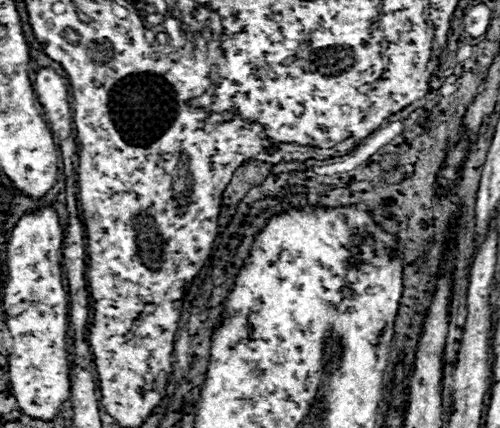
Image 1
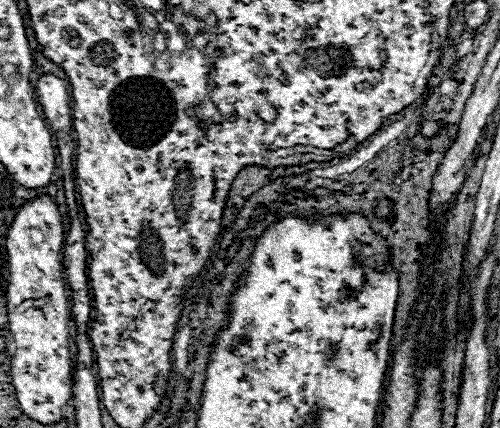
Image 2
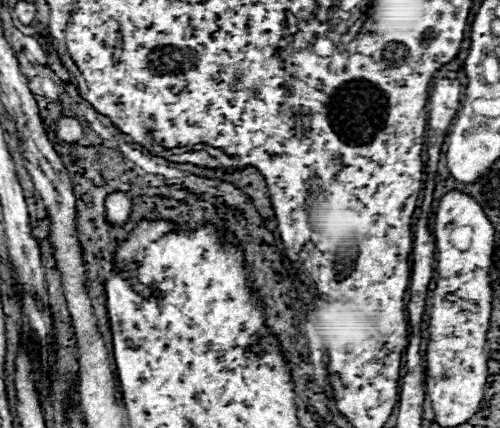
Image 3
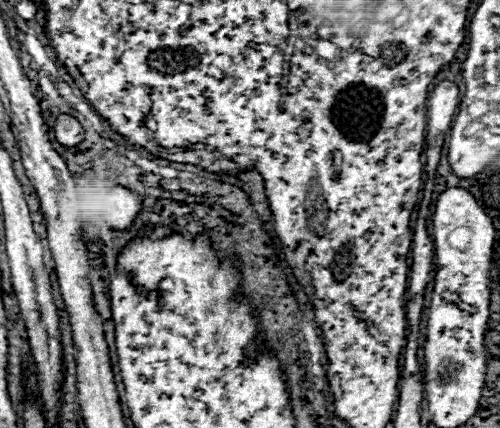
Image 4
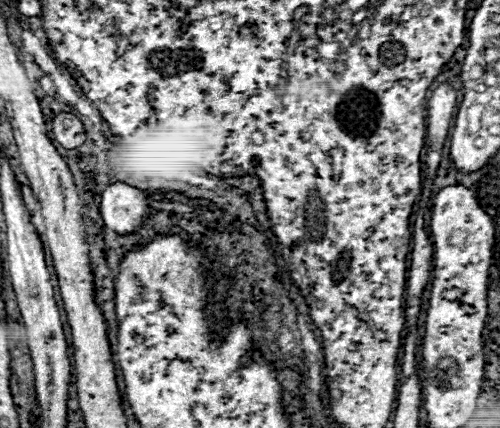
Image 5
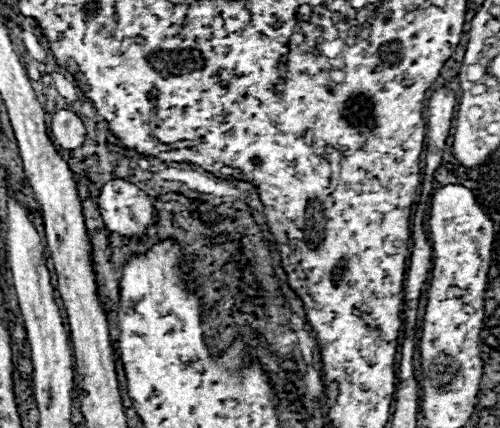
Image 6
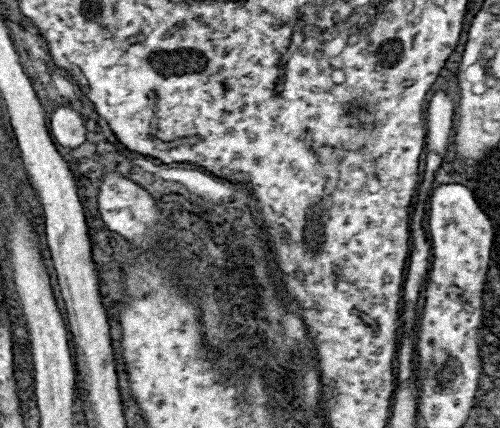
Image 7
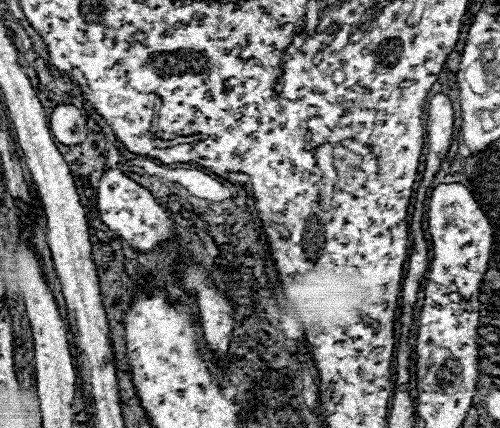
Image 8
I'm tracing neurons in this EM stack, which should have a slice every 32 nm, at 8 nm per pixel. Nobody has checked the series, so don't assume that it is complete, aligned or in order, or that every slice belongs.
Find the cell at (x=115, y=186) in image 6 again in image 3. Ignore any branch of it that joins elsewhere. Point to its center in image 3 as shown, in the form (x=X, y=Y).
(x=119, y=207)

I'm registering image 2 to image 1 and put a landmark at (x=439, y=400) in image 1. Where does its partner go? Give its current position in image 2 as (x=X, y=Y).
(x=444, y=401)

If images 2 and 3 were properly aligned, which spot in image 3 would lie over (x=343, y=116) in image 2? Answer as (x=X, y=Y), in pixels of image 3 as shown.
(x=156, y=116)

